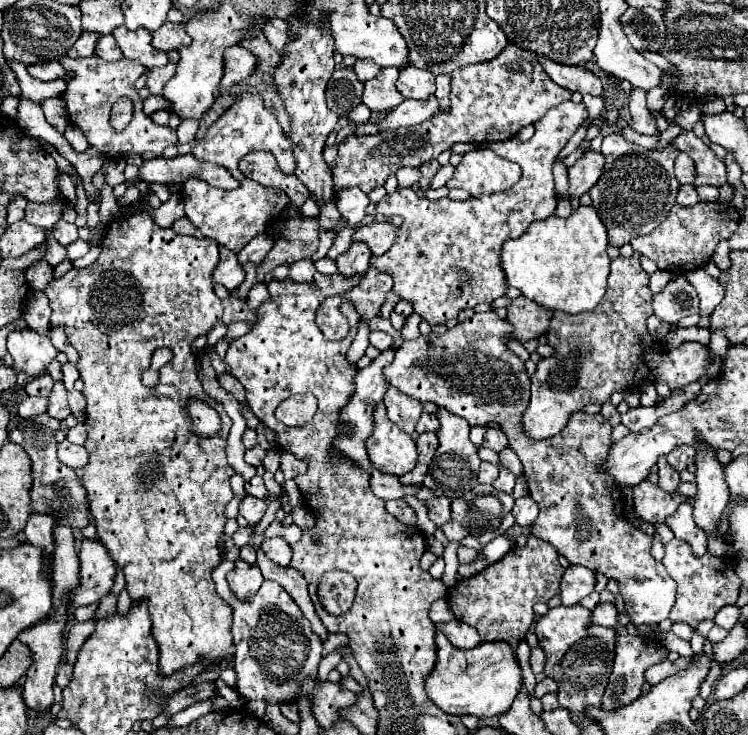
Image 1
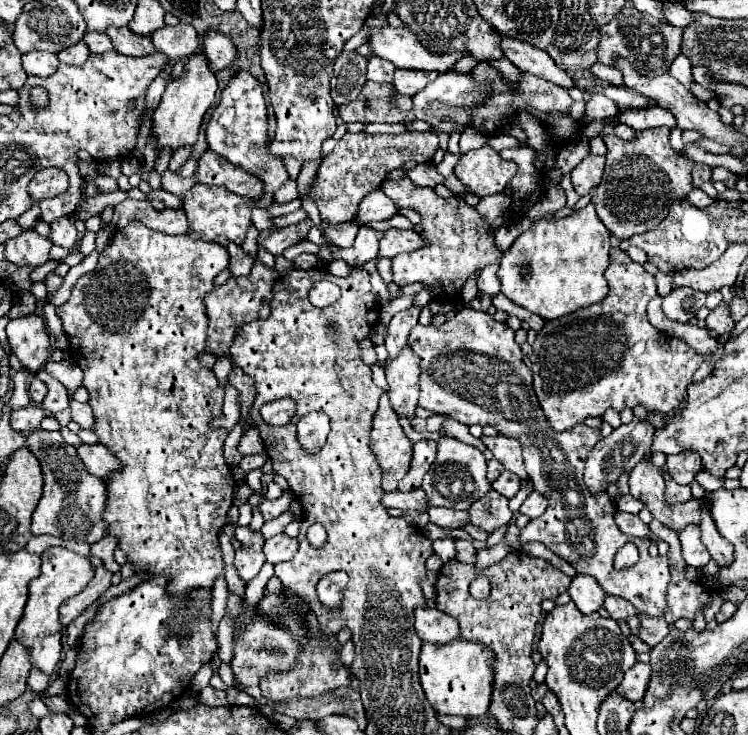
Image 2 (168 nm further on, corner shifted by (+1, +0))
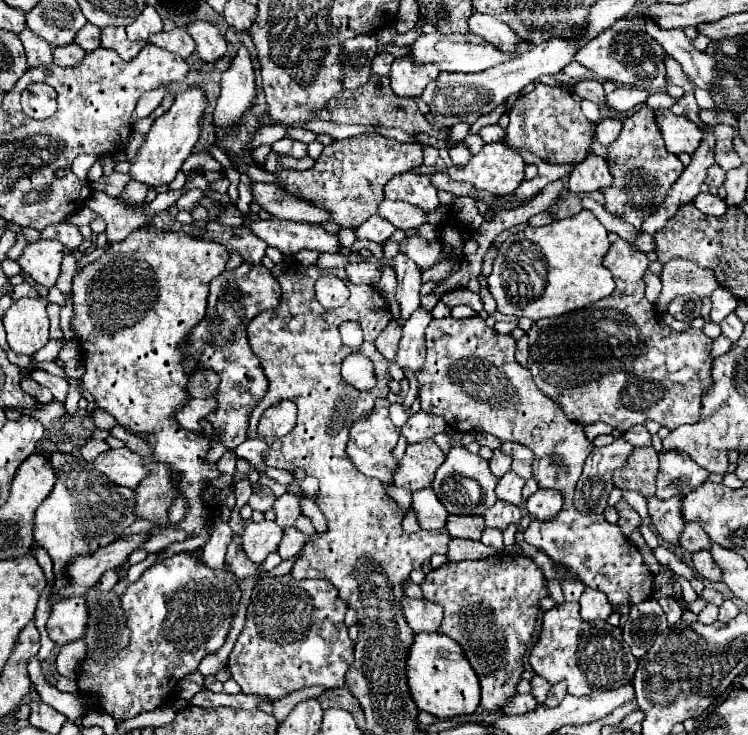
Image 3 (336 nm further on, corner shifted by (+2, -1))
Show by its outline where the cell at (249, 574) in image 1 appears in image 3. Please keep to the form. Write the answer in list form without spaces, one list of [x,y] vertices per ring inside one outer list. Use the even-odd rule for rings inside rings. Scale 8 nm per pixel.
[[[251,522],[245,532],[241,534],[241,546],[243,546],[243,552],[245,556],[255,562],[255,564],[261,564],[271,552],[277,550],[279,542],[281,542],[281,534],[283,534],[283,528],[279,528],[275,522]]]

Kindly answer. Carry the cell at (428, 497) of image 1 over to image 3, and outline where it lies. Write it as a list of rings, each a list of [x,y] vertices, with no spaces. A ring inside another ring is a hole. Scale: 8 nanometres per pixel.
[[[449,514],[447,522],[445,522],[445,530],[449,532],[451,538],[479,540],[483,528],[485,528],[483,516],[455,516],[455,514]]]

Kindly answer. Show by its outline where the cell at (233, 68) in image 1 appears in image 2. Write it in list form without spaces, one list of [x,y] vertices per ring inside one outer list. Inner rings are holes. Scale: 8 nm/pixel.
[[[204,33],[202,49],[214,69],[226,69],[238,57],[234,43],[228,37],[222,37],[222,33]]]

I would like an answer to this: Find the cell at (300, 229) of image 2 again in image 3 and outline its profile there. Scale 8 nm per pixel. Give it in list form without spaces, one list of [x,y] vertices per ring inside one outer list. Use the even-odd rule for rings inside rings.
[[[279,218],[257,220],[251,224],[255,236],[275,246],[281,254],[297,254],[299,250],[317,250],[317,252],[339,252],[339,238],[331,232],[325,232],[321,226],[309,222],[289,222]]]

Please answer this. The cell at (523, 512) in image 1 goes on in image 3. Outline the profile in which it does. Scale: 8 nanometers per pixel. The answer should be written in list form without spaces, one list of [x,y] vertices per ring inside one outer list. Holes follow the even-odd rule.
[[[539,488],[531,498],[527,498],[525,508],[527,512],[537,518],[537,520],[549,520],[551,516],[555,516],[563,506],[563,498],[557,490],[543,490]]]

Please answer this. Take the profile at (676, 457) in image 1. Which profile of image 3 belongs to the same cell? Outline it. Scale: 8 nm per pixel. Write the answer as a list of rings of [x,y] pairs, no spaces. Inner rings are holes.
[[[671,450],[671,452],[661,452],[659,454],[659,474],[657,474],[657,498],[671,498],[671,496],[685,496],[689,494],[693,488],[697,488],[699,484],[703,484],[709,476],[709,472],[701,466],[697,466],[697,462],[693,462],[693,458],[689,458],[689,454],[679,452],[679,450]]]

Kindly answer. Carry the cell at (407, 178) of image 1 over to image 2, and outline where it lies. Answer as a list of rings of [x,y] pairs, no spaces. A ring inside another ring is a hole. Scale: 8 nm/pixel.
[[[422,163],[422,165],[416,165],[414,169],[408,171],[408,177],[420,185],[420,187],[436,187],[440,183],[444,183],[444,177],[436,171],[434,163]]]

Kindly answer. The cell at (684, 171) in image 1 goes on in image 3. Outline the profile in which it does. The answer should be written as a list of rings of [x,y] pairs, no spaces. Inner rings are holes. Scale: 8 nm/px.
[[[713,164],[713,166],[709,166],[709,170],[707,170],[705,184],[711,186],[711,188],[719,188],[719,186],[723,184],[723,178],[725,178],[725,170],[723,170],[719,164]]]

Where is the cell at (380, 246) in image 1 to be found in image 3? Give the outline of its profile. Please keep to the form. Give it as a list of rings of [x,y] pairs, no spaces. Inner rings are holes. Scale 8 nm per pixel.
[[[407,236],[405,240],[399,242],[399,252],[411,258],[419,268],[427,270],[433,264],[437,264],[437,254],[441,250],[439,240],[425,240],[421,236]]]

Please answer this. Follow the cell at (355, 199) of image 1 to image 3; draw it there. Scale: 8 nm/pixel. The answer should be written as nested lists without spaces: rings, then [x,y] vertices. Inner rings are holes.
[[[383,200],[377,210],[379,216],[389,220],[393,226],[399,230],[409,230],[417,228],[425,222],[425,212],[407,204],[407,202],[393,202],[393,200]]]

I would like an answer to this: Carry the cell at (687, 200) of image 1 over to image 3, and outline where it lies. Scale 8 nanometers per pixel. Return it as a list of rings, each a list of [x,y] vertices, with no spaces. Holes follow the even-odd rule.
[[[699,192],[697,198],[693,200],[693,204],[703,212],[703,214],[711,214],[711,216],[721,216],[727,208],[725,200],[721,200],[719,196],[715,194],[709,194],[709,192]]]

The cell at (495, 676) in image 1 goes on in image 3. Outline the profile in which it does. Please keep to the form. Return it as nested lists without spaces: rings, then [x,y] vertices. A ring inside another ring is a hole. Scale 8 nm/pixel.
[[[417,634],[413,642],[413,652],[409,652],[409,690],[419,706],[419,710],[425,710],[437,718],[455,718],[455,716],[465,716],[473,714],[481,702],[481,686],[479,678],[469,664],[463,648],[447,638],[445,634]]]

